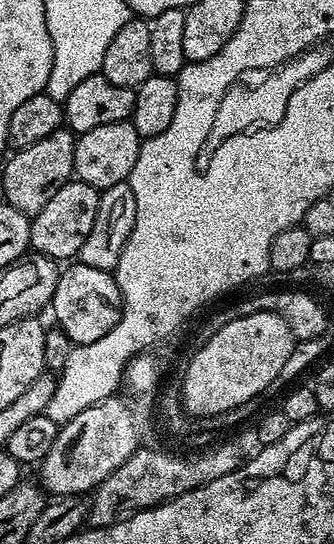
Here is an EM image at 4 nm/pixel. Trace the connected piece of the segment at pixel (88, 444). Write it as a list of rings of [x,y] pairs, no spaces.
[[[121,396],[105,398],[91,404],[91,408],[83,408],[79,416],[58,429],[55,444],[51,444],[51,452],[47,452],[45,459],[39,463],[40,485],[53,496],[88,495],[138,448],[137,422],[133,419],[128,404]]]

